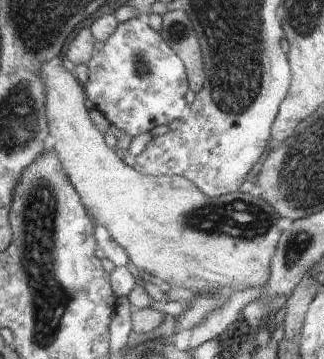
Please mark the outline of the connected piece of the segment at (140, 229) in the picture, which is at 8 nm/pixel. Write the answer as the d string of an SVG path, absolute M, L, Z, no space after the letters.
M59 61L41 63L39 77L45 85L45 115L50 132L49 147L55 151L63 173L81 199L86 212L95 223L103 225L109 234L129 255L139 271L138 280L153 285L167 283L171 288L182 287L195 291L222 289L243 291L251 287L264 287L269 281L271 259L277 251L282 231L278 228L277 211L256 192L233 193L211 199L197 191L185 177L163 175L150 177L127 166L115 150L107 147L103 133L89 117L89 104L83 85Z

